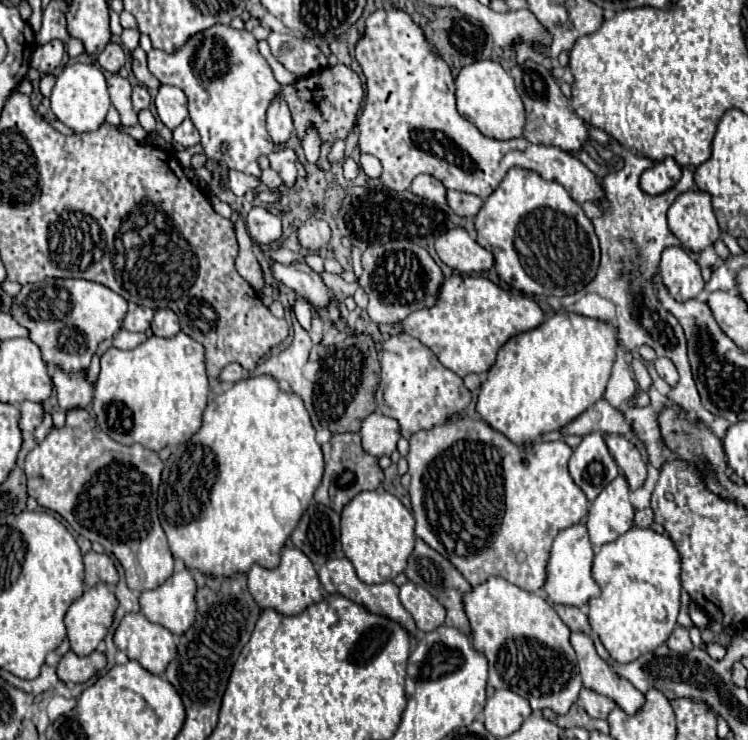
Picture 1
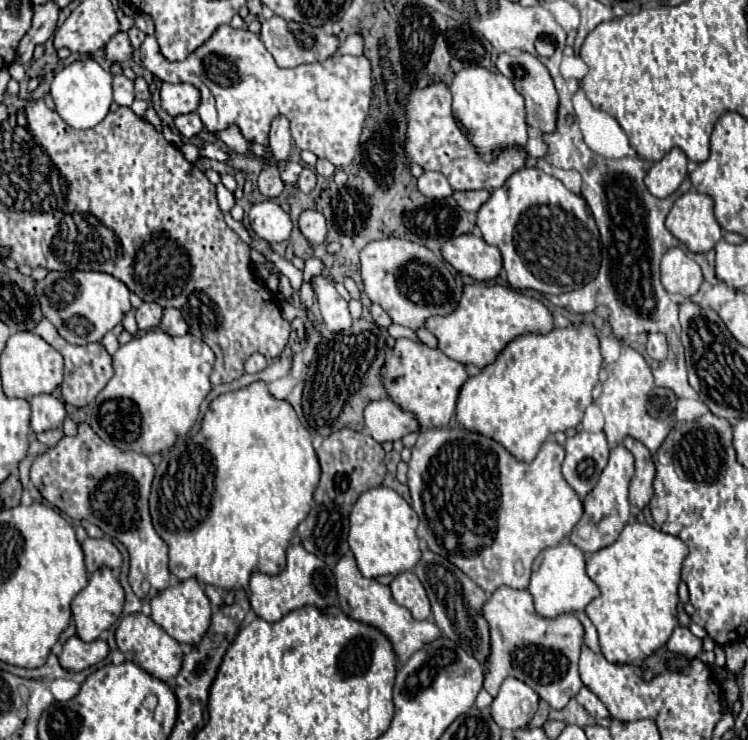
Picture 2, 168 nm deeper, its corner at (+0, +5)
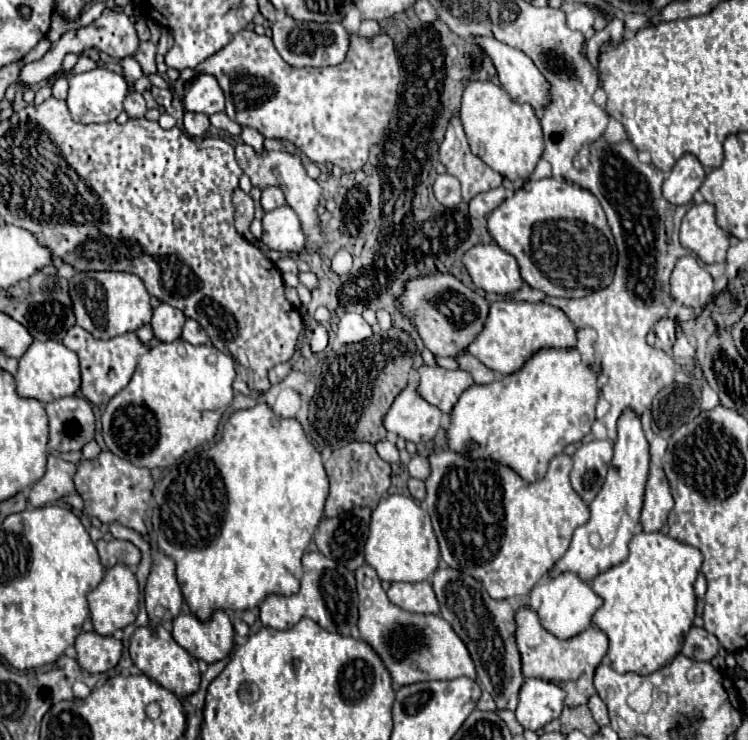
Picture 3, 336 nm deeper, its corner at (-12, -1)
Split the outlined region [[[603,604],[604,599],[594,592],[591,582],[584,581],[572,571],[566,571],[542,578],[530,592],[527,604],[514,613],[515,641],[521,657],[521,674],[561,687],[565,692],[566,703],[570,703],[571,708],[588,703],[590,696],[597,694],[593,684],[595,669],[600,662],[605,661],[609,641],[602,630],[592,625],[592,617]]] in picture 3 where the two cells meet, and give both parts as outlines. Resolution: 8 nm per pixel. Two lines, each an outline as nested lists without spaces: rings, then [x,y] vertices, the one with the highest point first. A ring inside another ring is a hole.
[[[572,571],[555,576],[545,576],[534,586],[528,596],[527,605],[536,611],[546,630],[558,639],[570,639],[592,625],[594,613],[602,607],[604,599],[592,589],[591,582],[584,581]]]
[[[522,605],[515,612],[515,641],[521,657],[521,674],[561,687],[571,708],[588,703],[590,696],[597,694],[593,684],[595,669],[607,656],[609,641],[606,634],[591,625],[580,634],[561,640],[543,627],[538,613],[530,605]]]

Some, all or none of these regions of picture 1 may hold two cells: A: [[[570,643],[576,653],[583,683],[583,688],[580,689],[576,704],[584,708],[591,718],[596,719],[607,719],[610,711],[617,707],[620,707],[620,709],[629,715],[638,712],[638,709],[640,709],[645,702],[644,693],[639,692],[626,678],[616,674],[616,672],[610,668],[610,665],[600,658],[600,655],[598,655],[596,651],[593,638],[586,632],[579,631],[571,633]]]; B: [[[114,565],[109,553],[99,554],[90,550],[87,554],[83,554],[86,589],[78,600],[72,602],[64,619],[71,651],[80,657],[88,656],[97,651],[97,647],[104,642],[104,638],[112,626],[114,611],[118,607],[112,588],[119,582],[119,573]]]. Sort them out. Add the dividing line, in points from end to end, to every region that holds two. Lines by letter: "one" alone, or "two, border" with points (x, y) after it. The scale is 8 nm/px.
A: two, border (583, 687), (588, 687), (607, 695), (617, 706)
B: two, border (86, 588), (99, 581), (111, 588)

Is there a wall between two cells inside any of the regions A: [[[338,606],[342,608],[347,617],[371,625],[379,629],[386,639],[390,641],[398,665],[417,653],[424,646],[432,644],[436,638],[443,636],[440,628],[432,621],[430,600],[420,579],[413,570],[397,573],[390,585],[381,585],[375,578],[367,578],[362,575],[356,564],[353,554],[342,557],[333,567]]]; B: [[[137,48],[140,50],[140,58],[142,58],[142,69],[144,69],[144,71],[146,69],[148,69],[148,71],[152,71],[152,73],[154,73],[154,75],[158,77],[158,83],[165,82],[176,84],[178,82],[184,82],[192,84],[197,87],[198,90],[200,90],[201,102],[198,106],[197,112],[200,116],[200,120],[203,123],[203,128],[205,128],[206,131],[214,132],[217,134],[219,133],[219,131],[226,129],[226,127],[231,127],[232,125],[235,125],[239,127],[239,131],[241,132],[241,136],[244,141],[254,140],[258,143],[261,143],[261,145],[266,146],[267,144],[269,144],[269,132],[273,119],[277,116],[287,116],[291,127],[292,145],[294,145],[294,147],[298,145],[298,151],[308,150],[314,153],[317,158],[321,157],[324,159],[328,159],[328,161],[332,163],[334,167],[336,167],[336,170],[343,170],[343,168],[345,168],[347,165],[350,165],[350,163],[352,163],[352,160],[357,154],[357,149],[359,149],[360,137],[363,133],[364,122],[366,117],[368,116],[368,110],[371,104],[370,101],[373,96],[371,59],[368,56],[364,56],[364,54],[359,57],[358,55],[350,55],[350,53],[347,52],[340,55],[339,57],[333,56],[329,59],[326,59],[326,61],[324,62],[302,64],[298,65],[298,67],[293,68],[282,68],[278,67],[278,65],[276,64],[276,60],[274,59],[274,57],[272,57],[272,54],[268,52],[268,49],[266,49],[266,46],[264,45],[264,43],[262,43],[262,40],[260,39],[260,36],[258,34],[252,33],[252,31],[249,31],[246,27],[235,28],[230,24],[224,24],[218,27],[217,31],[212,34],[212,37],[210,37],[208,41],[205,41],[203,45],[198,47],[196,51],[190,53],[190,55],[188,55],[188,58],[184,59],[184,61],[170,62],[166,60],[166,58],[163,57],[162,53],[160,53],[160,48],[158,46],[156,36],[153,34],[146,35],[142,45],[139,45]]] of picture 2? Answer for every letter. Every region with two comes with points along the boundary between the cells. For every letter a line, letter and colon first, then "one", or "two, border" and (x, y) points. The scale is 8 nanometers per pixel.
A: two, border (389, 585), (391, 596), (417, 619), (431, 619)
B: one

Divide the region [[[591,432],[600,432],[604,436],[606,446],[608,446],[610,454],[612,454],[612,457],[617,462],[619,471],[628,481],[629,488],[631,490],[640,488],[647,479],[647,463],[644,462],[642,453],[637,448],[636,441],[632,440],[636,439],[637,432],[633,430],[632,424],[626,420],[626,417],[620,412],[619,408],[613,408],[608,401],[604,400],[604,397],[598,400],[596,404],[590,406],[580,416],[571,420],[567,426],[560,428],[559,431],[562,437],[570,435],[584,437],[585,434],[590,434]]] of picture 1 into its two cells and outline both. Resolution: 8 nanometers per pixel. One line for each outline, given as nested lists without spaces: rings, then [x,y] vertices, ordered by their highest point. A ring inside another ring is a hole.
[[[604,397],[559,431],[562,437],[570,435],[584,437],[591,432],[600,432],[603,436],[605,433],[611,433],[632,439],[637,437],[637,432],[633,430],[632,424],[626,420],[624,414],[619,408],[613,408]]]
[[[605,433],[604,441],[610,454],[617,462],[619,471],[628,481],[629,488],[631,490],[640,488],[647,479],[647,463],[644,462],[636,441],[626,436],[611,433]]]

